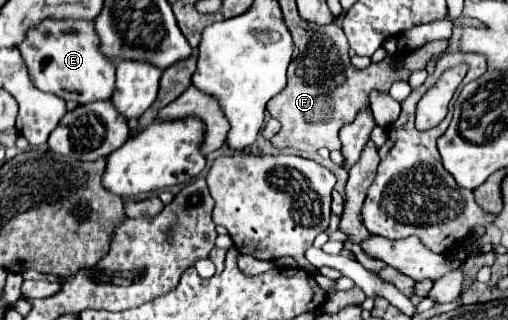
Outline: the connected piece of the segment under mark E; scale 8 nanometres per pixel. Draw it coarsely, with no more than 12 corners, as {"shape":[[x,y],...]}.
{"shape":[[44,19],[18,49],[40,91],[112,97],[92,21]]}

